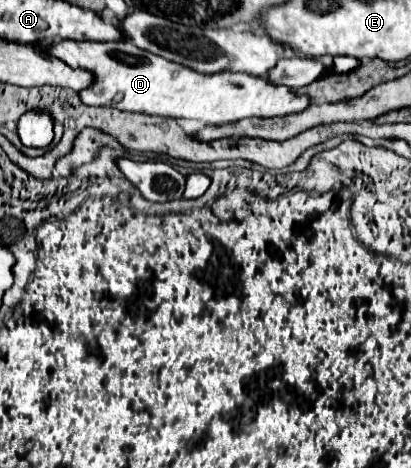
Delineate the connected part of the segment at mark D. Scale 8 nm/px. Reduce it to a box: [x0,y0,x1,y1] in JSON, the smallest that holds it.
[45,41,311,125]

